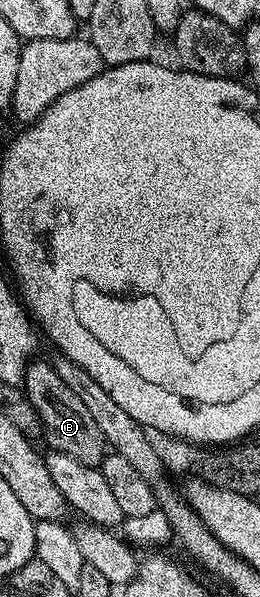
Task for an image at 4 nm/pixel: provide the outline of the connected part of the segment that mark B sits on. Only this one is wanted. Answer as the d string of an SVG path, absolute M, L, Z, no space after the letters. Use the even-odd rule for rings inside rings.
M33 359L24 372L22 387L24 395L30 398L34 410L38 410L40 415L40 421L44 427L43 443L48 443L47 447L51 451L66 454L70 458L74 458L74 462L82 462L87 468L100 468L106 455L106 441L102 430L98 430L98 422L94 422L90 410L86 410L86 402L82 402L82 398L78 398L78 394L74 394L74 390L70 390L70 386L66 386L66 382L62 382L62 378L58 378L55 367L49 361L47 364L44 360Z

